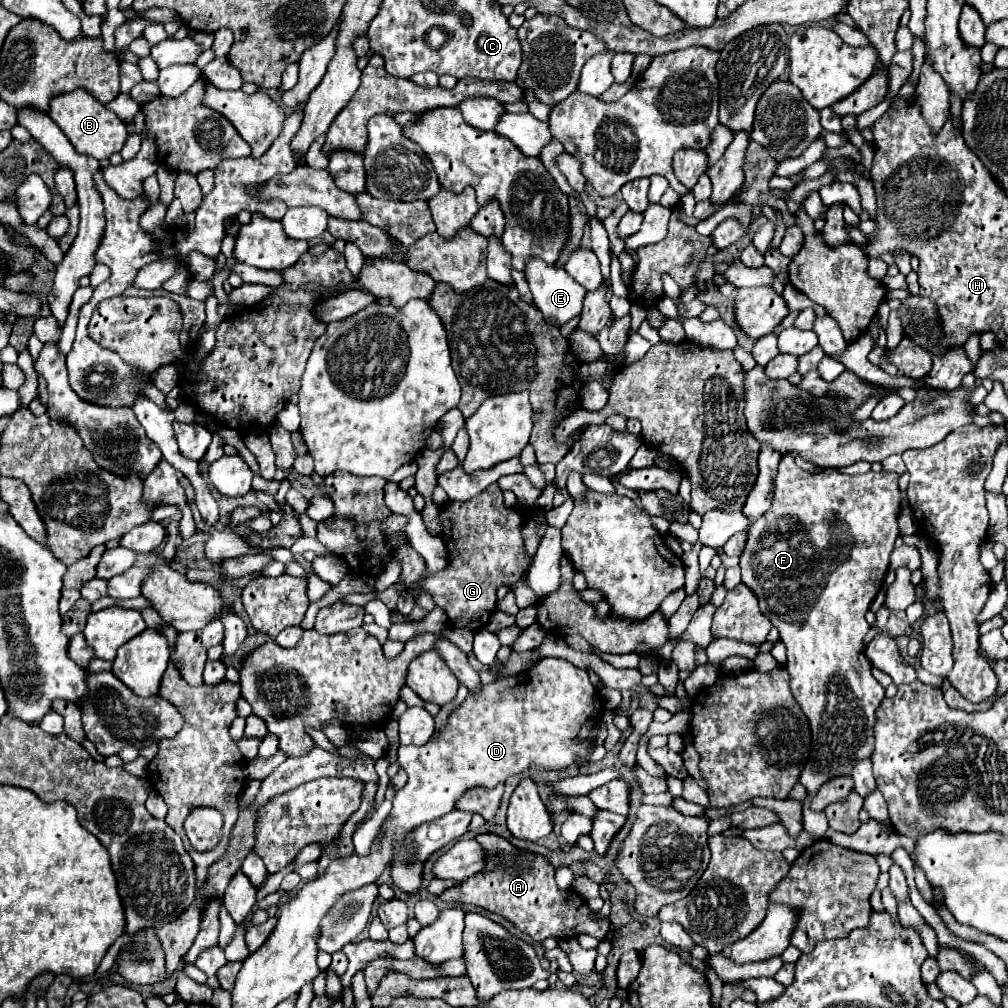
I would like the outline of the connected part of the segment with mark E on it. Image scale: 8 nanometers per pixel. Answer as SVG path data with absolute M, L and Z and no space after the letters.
M532 258L526 266L526 278L528 278L530 290L534 296L534 304L542 312L546 324L560 328L566 322L570 322L572 318L582 314L582 300L586 296L586 288L576 284L576 280L572 280L572 276L568 276L566 270L560 270L556 266L548 266L540 258Z

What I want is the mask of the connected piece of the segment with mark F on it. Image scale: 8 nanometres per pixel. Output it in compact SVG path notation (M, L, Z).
M784 456L778 468L778 476L776 476L776 488L774 488L774 498L772 498L772 508L760 518L756 520L756 524L750 528L748 534L748 544L744 548L744 554L740 556L740 568L742 568L742 582L756 594L758 602L760 602L760 610L764 616L770 618L772 626L778 628L780 632L780 640L786 646L786 670L790 674L790 690L792 696L796 698L796 702L800 704L802 712L806 714L808 722L810 722L810 732L812 732L812 744L810 744L810 756L806 760L806 766L800 774L800 784L808 790L808 798L814 798L816 792L820 790L820 786L832 778L838 776L852 776L852 766L858 760L870 758L874 752L874 724L876 724L876 710L880 706L880 702L884 700L884 688L880 686L880 682L872 676L872 664L868 662L868 658L864 656L864 646L862 640L870 630L870 624L864 620L870 602L876 598L876 594L882 588L884 582L884 574L888 570L890 564L890 552L894 550L894 542L898 538L898 512L900 510L900 490L898 490L898 476L896 474L886 474L886 472L868 472L862 476L848 476L842 474L834 468L828 468L820 474L806 474L802 472L796 464L794 458Z

